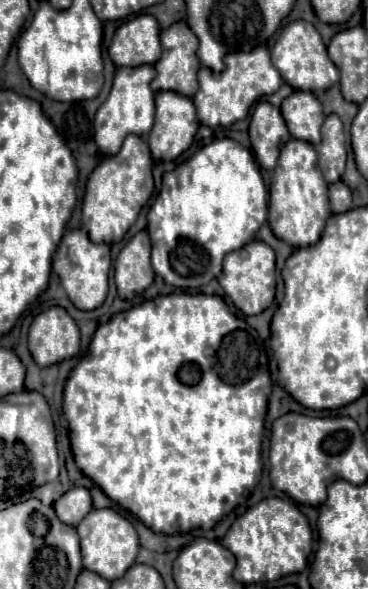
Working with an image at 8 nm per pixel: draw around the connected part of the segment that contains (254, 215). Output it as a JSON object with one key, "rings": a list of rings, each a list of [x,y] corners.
{"rings":[[[216,139],[188,161],[165,173],[162,188],[148,211],[152,267],[166,283],[200,289],[220,275],[222,259],[252,241],[264,225],[268,190],[251,151],[234,139]]]}

